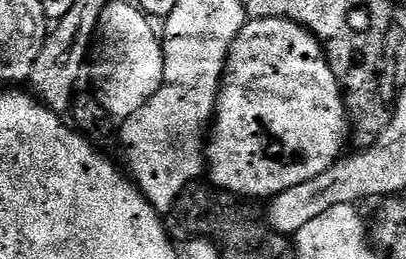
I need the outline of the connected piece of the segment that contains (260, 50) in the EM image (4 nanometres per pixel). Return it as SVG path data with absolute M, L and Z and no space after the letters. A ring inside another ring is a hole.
M253 18L241 28L241 32L233 40L223 64L223 76L219 80L219 96L217 109L213 114L213 121L209 126L209 137L205 142L205 166L211 169L210 185L216 191L226 192L228 195L240 194L243 198L264 198L270 200L275 195L285 192L287 188L294 188L305 180L312 180L334 165L340 157L345 142L345 107L342 95L339 93L338 83L335 82L326 59L323 57L323 47L302 26L287 18Z

